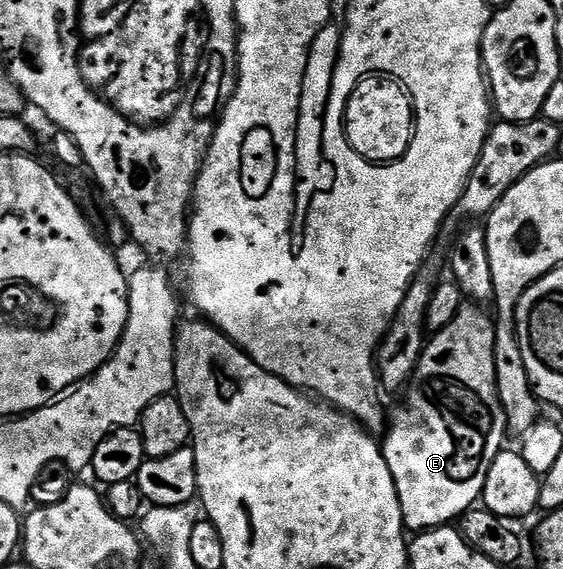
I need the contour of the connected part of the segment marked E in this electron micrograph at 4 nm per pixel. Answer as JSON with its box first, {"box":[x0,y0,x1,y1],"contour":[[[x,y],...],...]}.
{"box":[382,303,508,531],"contour":[[[466,303],[454,315],[449,325],[439,330],[436,337],[424,346],[424,354],[420,356],[420,362],[416,364],[416,372],[407,386],[408,409],[391,410],[390,420],[386,425],[386,432],[382,437],[384,458],[390,467],[390,475],[394,475],[394,487],[398,491],[398,499],[404,516],[404,527],[408,531],[423,531],[425,529],[437,529],[439,525],[452,525],[457,519],[464,516],[469,509],[473,508],[483,498],[486,475],[490,471],[490,463],[494,463],[496,456],[505,448],[504,433],[508,429],[508,420],[504,414],[504,404],[500,401],[500,392],[496,382],[496,322],[491,316],[483,313],[481,306],[476,303]]]}

